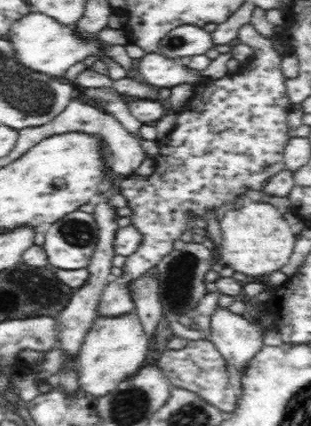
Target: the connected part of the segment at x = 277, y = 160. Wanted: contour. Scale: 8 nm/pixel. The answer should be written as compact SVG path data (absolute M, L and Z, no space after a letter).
M246 23L246 25L242 25L240 29L238 29L238 39L242 43L249 45L254 49L254 55L252 59L249 60L249 64L246 68L240 68L237 73L226 75L223 78L213 79L206 78L201 80L201 82L197 83L192 87L193 93L192 97L183 105L182 109L179 111L176 117L175 128L167 135L166 139L160 139L158 143L160 144L160 156L155 159L155 168L152 172L152 175L149 176L129 176L120 181L118 192L121 193L127 199L127 206L133 211L133 214L129 216L131 220L131 224L142 233L142 243L140 247L132 254L129 255L125 259L125 264L122 267L123 273L121 276L113 278L108 283L108 286L102 291L102 296L98 301L97 306L97 318L98 319L118 319L118 317L122 317L122 315L128 315L128 313L132 313L135 309L134 303L131 301L131 292L129 291L128 281L132 281L132 279L136 279L136 277L140 277L142 273L146 273L146 271L151 271L164 257L164 255L168 255L170 251L173 249L173 244L176 240L181 237L181 234L189 229L187 226L187 214L192 213L195 214L195 217L205 219L205 214L207 210L213 209L214 211L217 208L220 208L222 205L235 205L236 199L241 196L244 197L244 193L246 190L258 190L262 189L266 183L268 183L269 178L273 175L276 175L279 171L284 170L284 164L282 163L282 153L284 151L284 145L288 143L288 140L291 138L289 135L289 126L287 122L288 113L290 110L290 102L288 102L288 97L286 95L286 87L285 82L287 81L284 74L282 74L282 70L280 70L280 61L287 52L284 50L285 41L282 33L278 33L274 35L273 38L264 38L264 36L258 33L258 30L251 24Z

